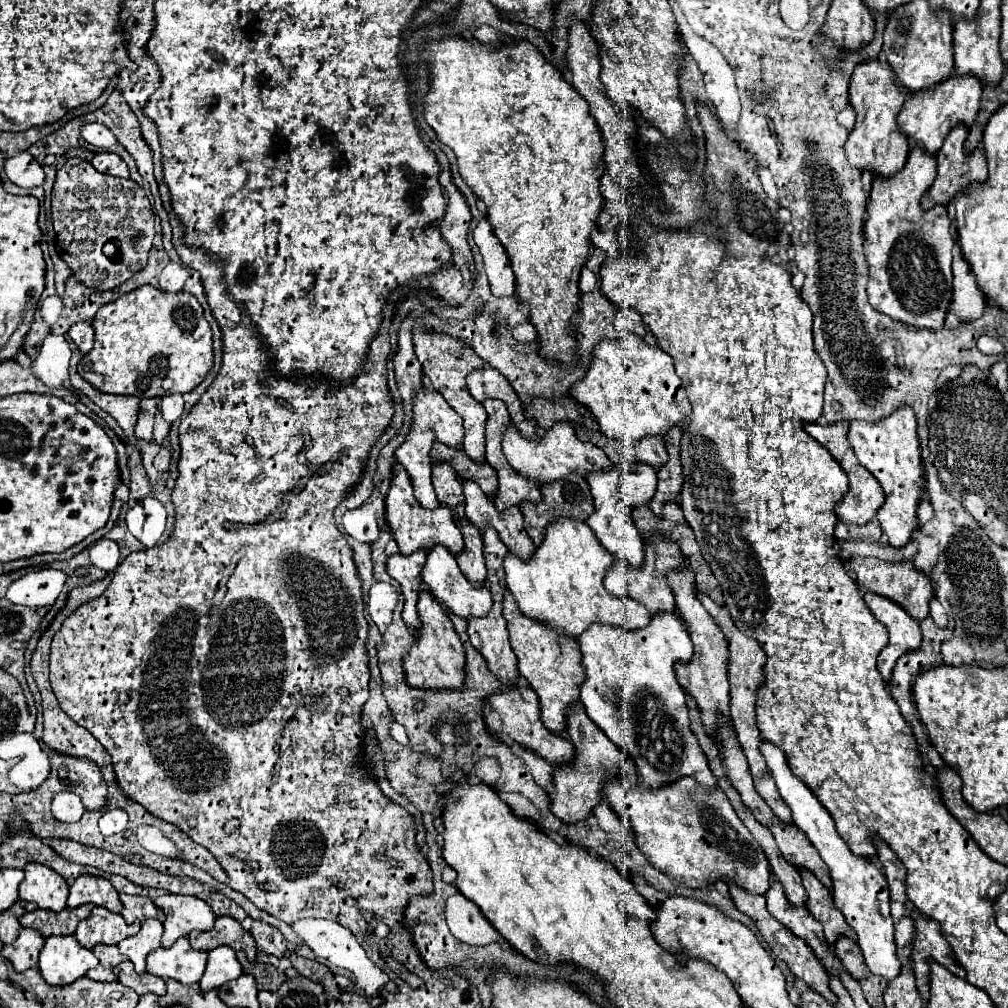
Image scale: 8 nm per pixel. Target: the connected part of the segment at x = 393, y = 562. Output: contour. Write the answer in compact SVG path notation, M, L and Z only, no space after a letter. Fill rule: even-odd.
M417 550L409 556L397 552L387 558L387 574L395 578L401 586L401 594L405 598L403 620L405 624L415 630L417 628L417 594L421 588L421 566L425 564L425 550Z

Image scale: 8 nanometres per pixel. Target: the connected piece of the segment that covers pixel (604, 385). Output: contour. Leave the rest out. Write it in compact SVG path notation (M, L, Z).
M627 332L627 336L623 336L623 338L597 342L597 346L593 348L591 364L589 364L583 380L579 380L571 386L571 396L593 412L593 416L599 424L599 430L605 436L617 438L625 446L631 446L635 440L639 440L643 436L651 436L651 434L663 436L671 426L685 428L689 414L691 414L691 406L689 406L685 388L673 368L673 358L659 346L649 346L641 336L637 336L633 332Z

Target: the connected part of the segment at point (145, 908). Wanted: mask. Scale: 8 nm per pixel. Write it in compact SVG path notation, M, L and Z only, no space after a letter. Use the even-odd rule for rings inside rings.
M119 894L121 902L123 902L123 910L121 910L121 916L127 920L127 922L143 922L147 918L157 918L163 922L163 910L157 908L153 904L151 898L147 896L129 896L129 894Z

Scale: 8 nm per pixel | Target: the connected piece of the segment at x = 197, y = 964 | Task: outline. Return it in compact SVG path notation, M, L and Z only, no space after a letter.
M179 938L171 948L157 948L147 956L147 972L165 980L175 978L183 984L199 982L207 964L207 952L189 946L187 938Z

